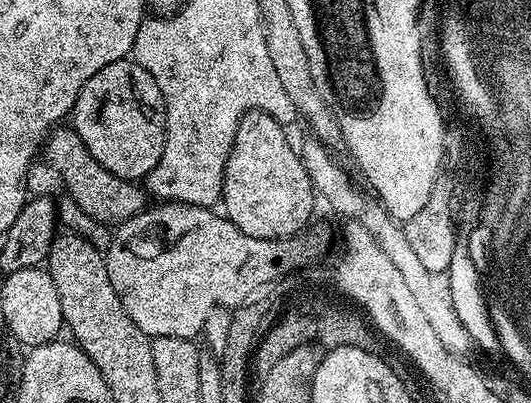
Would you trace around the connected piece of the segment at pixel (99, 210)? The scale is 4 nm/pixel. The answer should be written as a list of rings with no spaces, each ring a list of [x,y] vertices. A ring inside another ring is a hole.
[[[58,127],[45,138],[44,155],[46,161],[58,172],[62,185],[74,205],[86,217],[99,221],[102,225],[117,227],[123,221],[132,219],[148,205],[148,194],[141,184],[126,181],[122,177],[112,175],[108,167],[100,167],[96,159],[92,159],[92,151],[84,147],[80,135],[72,127]],[[147,200],[147,201],[146,201]]]

